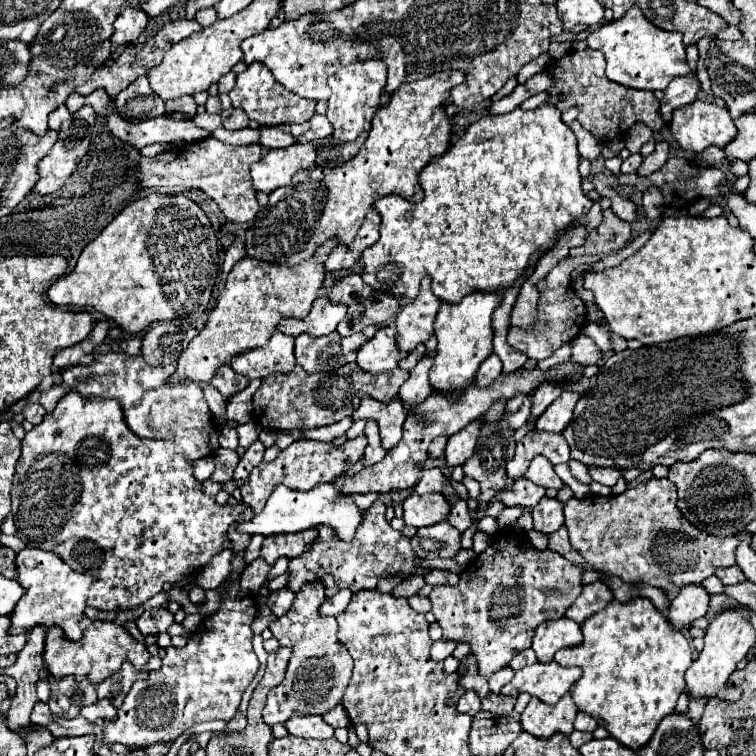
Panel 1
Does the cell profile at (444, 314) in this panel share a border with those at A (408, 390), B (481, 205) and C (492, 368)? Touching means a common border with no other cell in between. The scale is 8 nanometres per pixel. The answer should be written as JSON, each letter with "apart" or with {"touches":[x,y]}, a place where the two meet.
{"A":{"touches":[429,372]},"B":{"touches":[472,292]},"C":{"touches":[480,364]}}

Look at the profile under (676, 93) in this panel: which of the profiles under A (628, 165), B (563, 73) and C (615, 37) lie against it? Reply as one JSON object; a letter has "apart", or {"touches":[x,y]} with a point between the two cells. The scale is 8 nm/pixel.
{"A":"apart","B":{"touches":[662,114]},"C":{"touches":[677,76]}}

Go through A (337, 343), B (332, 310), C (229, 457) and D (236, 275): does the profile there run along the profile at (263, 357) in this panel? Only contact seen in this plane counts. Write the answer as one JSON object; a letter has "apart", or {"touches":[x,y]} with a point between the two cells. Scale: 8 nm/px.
{"A":{"touches":[293,351]},"B":{"touches":[284,333]},"C":"apart","D":{"touches":[252,348]}}

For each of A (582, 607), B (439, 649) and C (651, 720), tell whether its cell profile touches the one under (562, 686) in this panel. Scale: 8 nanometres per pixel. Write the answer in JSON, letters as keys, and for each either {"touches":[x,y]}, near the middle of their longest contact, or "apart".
{"A":"apart","B":"apart","C":{"touches":[570,665]}}

